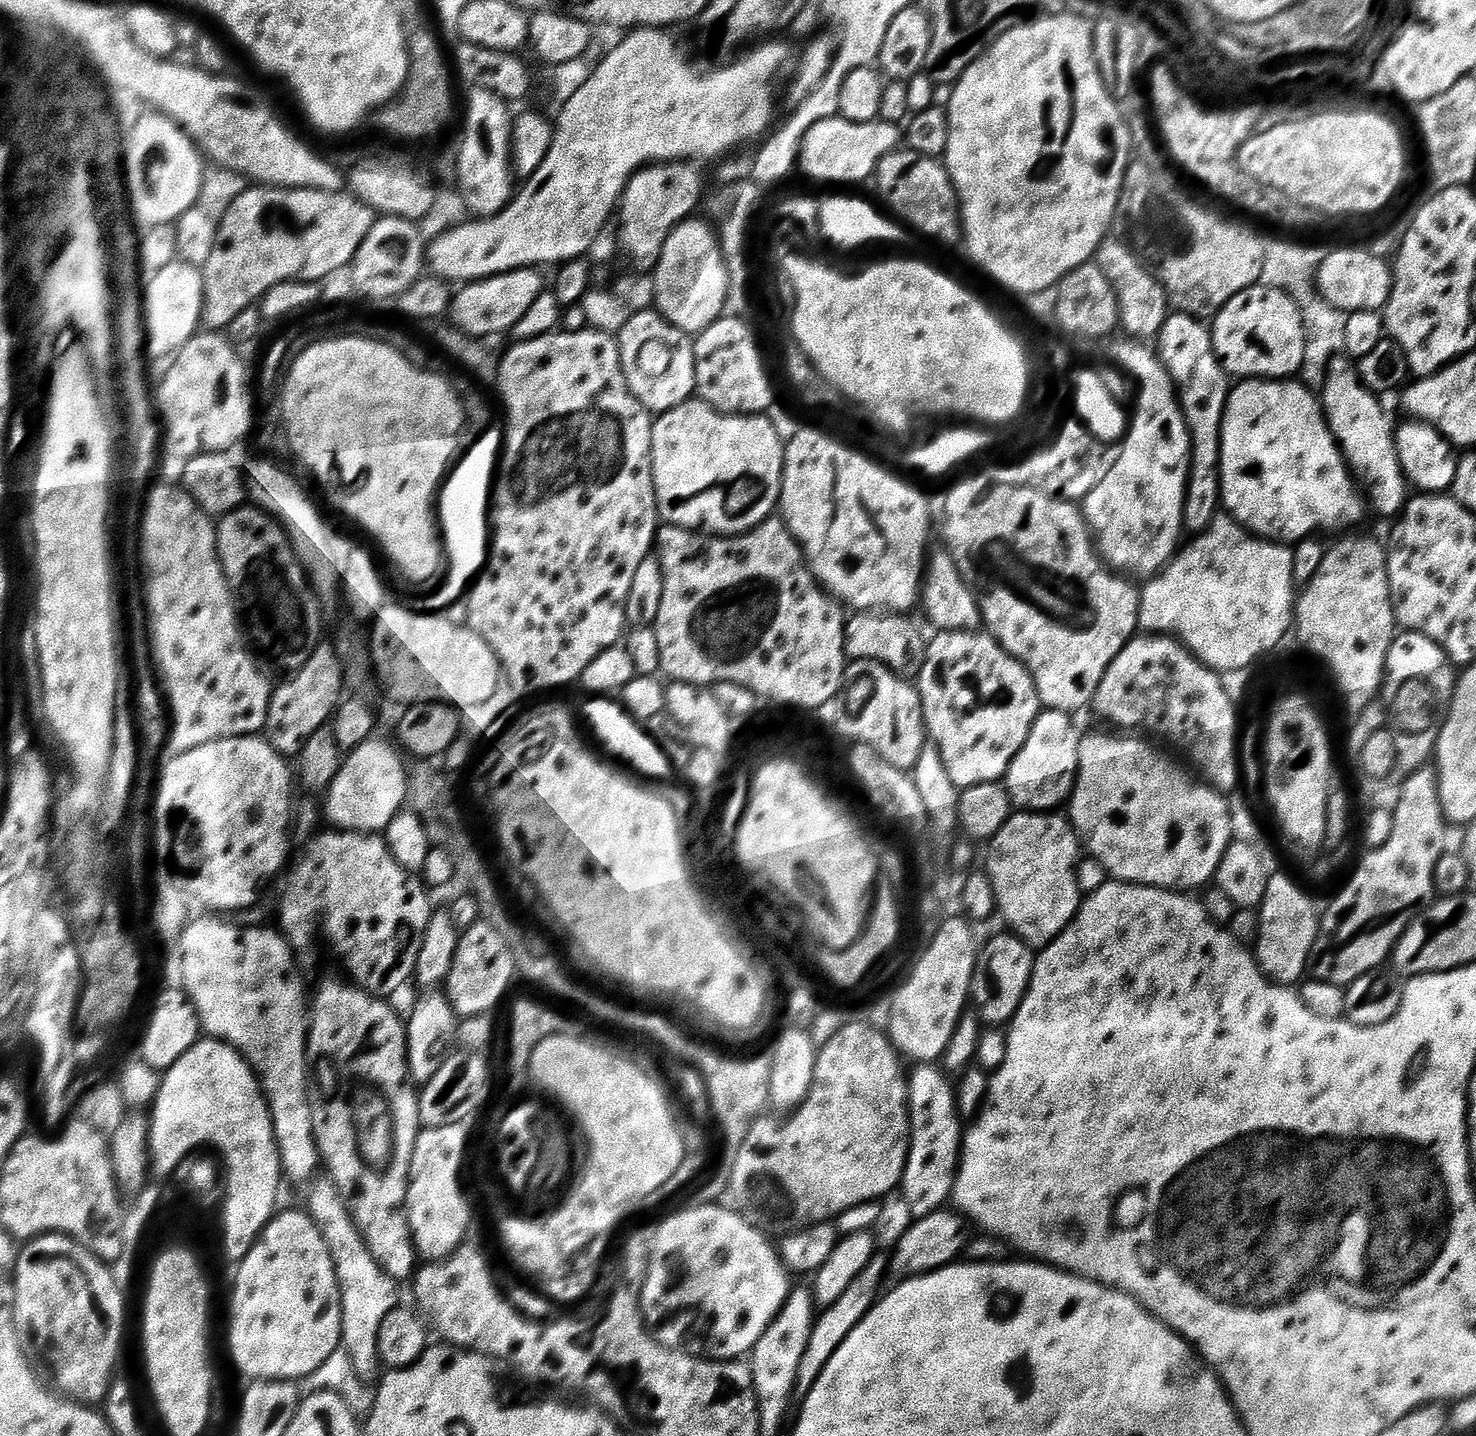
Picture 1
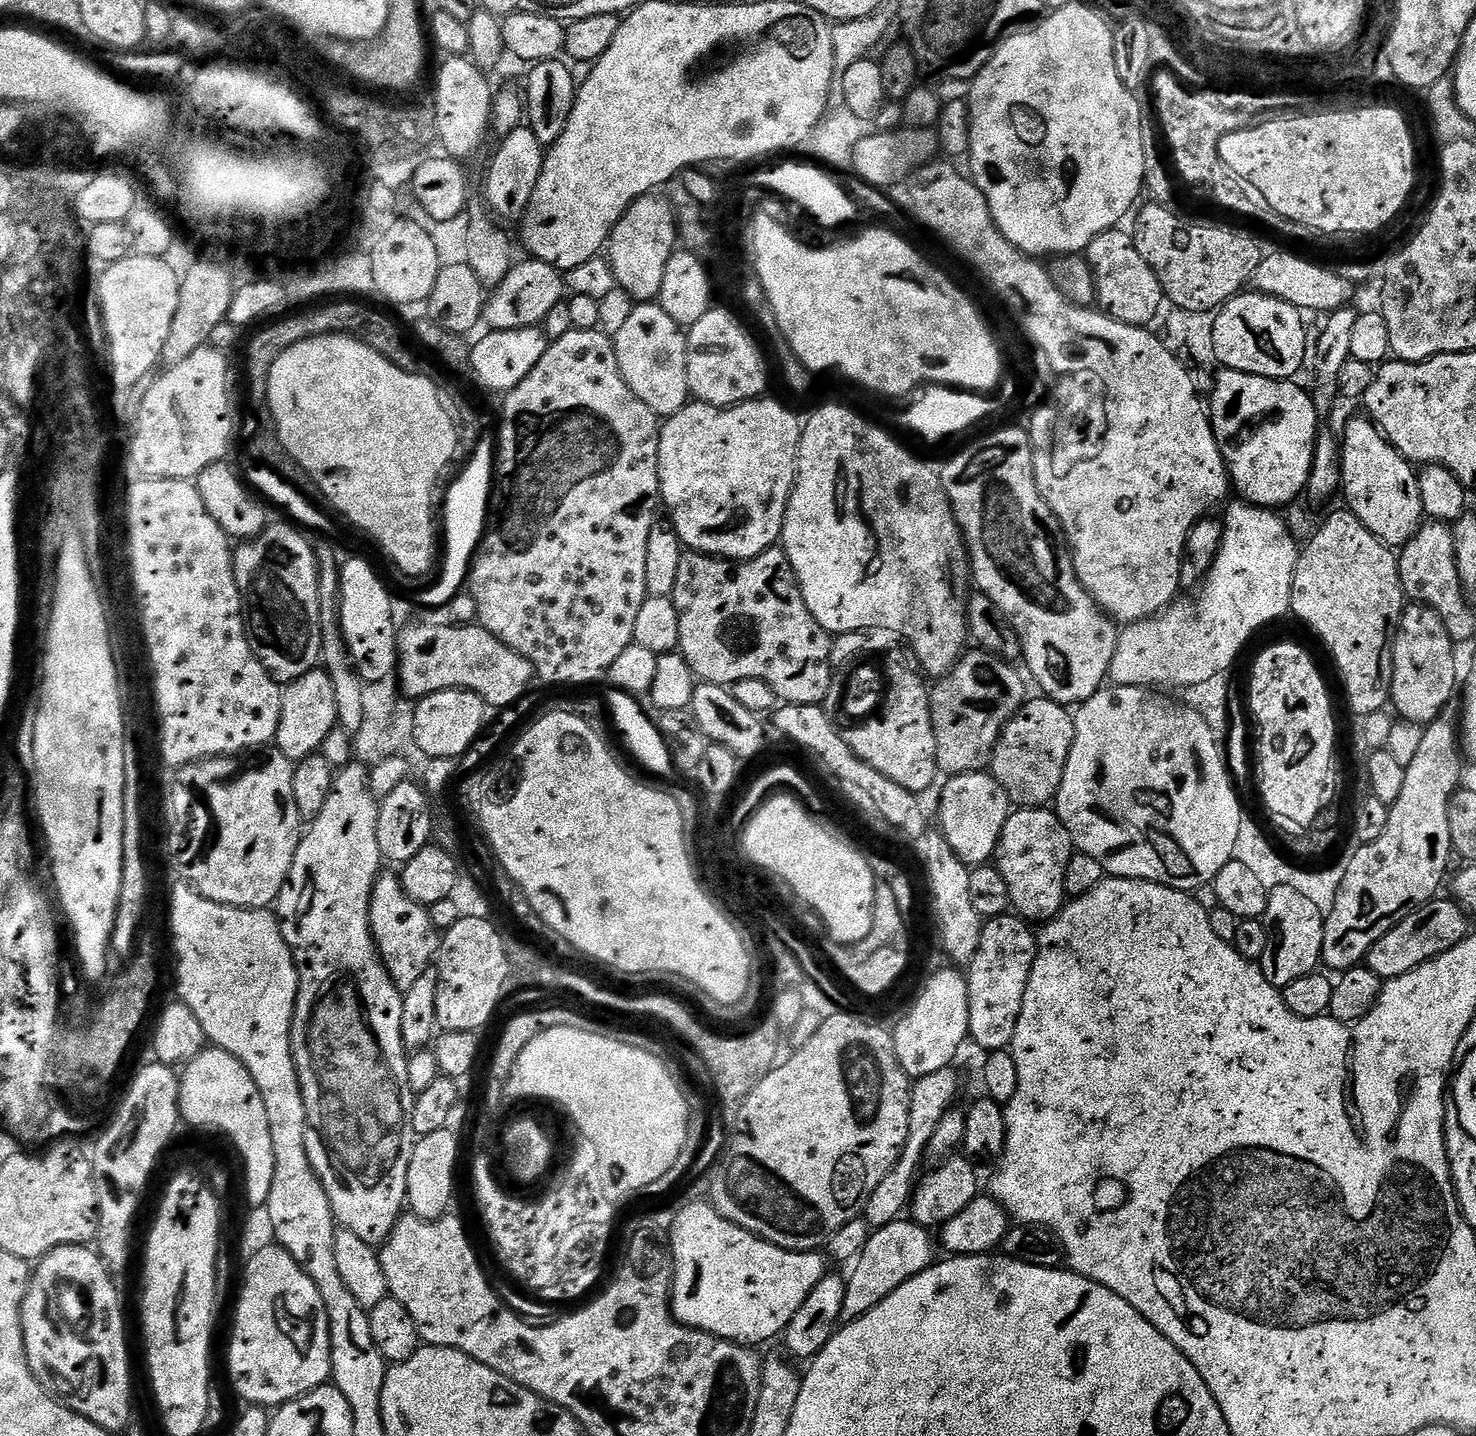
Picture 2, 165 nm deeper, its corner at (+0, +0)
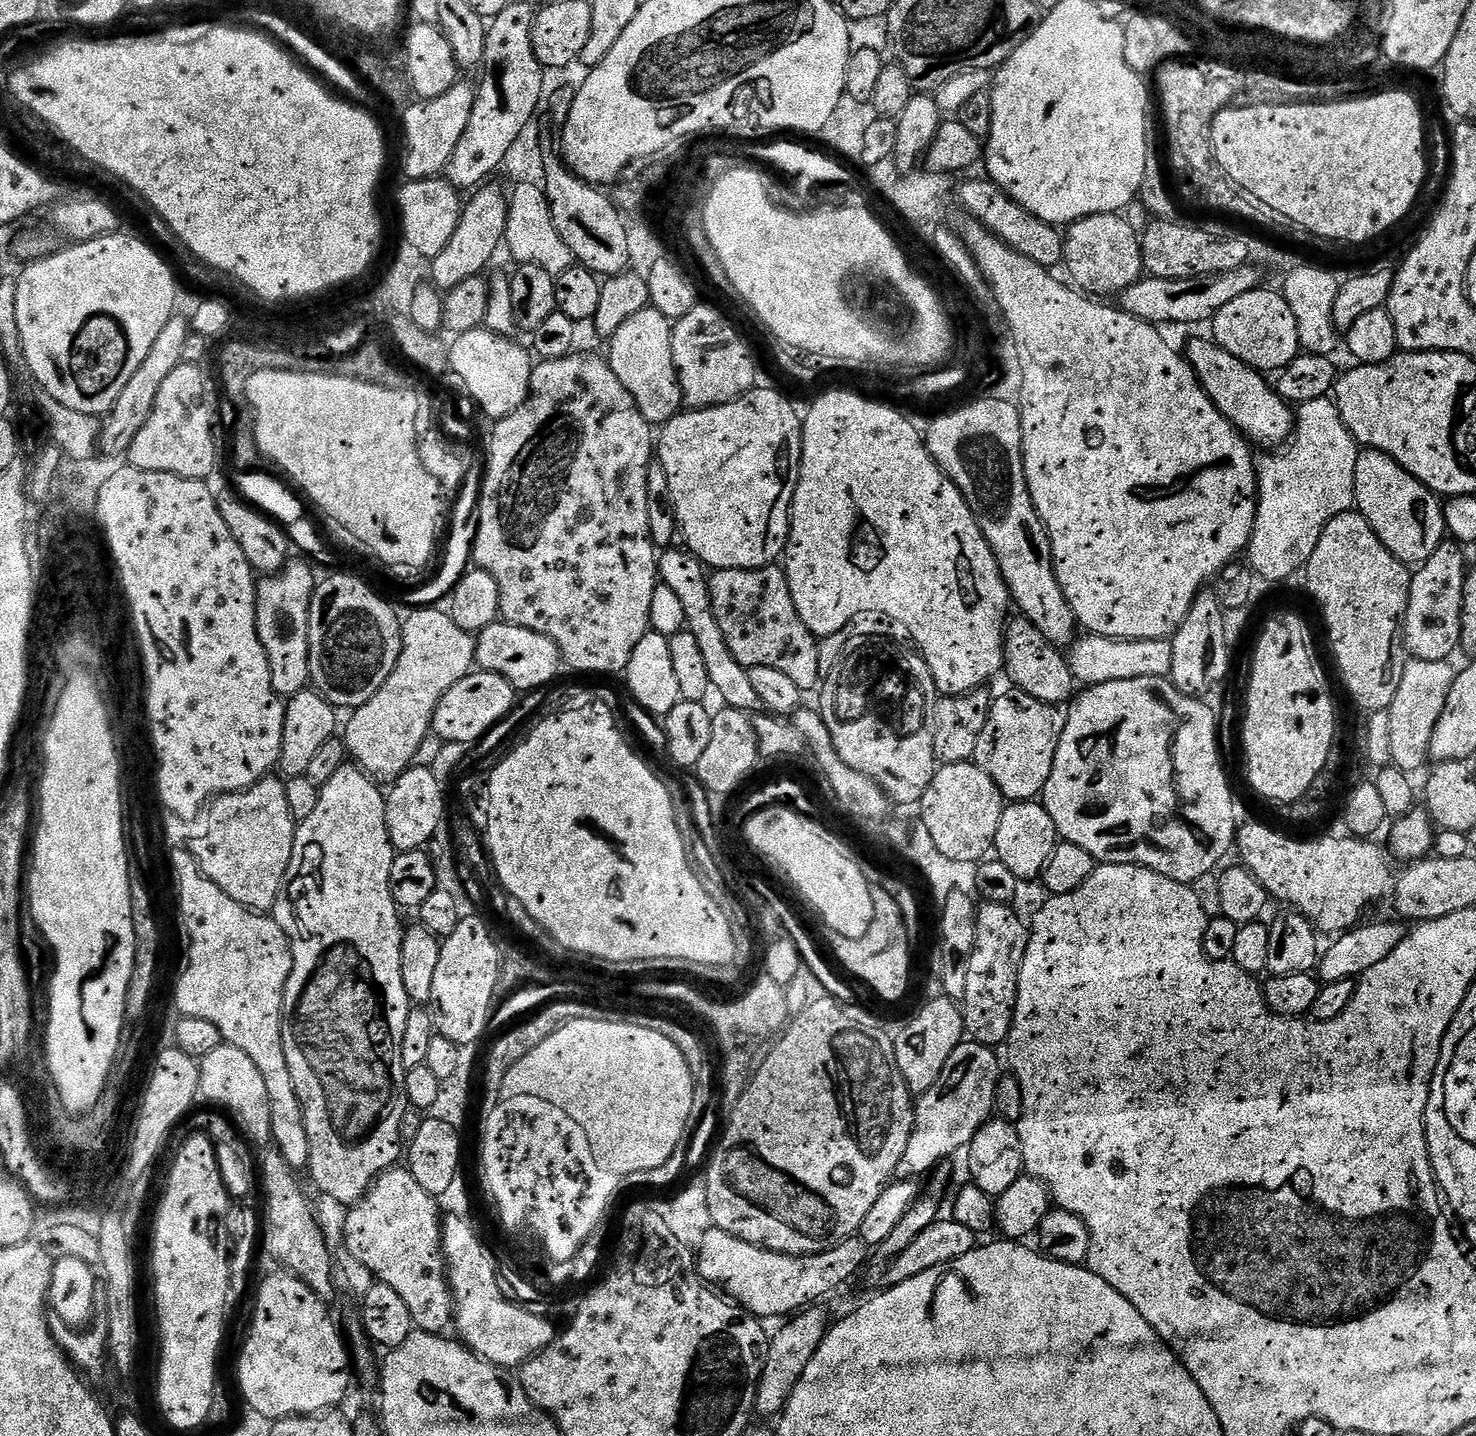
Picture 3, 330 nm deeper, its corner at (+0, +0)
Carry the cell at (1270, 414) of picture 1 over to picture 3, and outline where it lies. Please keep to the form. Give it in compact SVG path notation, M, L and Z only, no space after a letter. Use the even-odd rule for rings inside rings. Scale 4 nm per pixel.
M1208 340L1190 341L1186 359L1195 370L1210 402L1214 402L1216 409L1253 445L1261 444L1264 450L1283 445L1294 431L1293 405L1286 403L1275 387L1269 381L1267 384L1264 381L1267 379L1255 368L1246 366L1246 362L1234 358L1234 354L1230 354L1220 344Z

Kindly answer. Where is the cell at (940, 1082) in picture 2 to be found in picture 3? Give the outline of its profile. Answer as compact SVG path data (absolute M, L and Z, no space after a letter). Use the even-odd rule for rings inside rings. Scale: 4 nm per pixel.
M959 1044L950 1054L950 1062L946 1062L938 1082L919 1093L910 1142L906 1142L906 1154L902 1154L902 1162L896 1167L896 1176L901 1181L927 1177L933 1168L947 1161L944 1160L947 1156L963 1153L981 1126L993 1119L1002 1069L999 1058L992 1052L995 1051L987 1044Z

